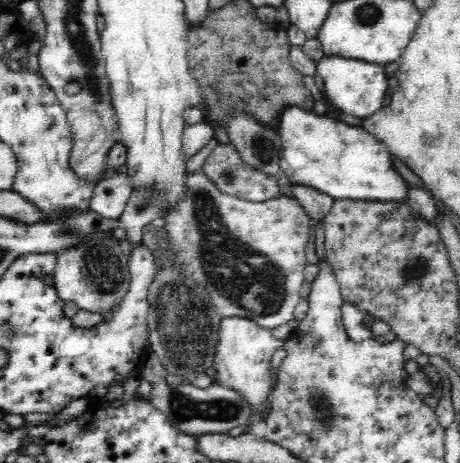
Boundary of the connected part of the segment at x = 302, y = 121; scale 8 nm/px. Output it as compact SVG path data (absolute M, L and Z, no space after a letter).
M298 107L284 110L280 118L282 152L279 162L279 174L287 176L292 184L314 188L334 199L350 201L386 201L406 203L411 189L403 177L392 165L392 154L374 135L366 132L361 126L347 125L327 114L317 114Z

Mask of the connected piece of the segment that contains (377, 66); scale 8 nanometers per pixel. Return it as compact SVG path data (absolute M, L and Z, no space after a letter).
M324 56L317 62L317 76L323 78L324 92L334 107L344 114L361 119L382 112L386 89L392 83L386 79L384 66L380 63L334 56Z

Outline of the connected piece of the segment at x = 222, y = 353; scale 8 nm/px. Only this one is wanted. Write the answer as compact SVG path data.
M231 316L223 318L219 323L217 340L215 342L213 368L216 370L214 385L232 389L243 398L250 409L246 426L246 434L254 424L262 422L266 404L273 391L272 358L277 348L283 347L286 339L277 339L270 329L264 329L247 318Z

